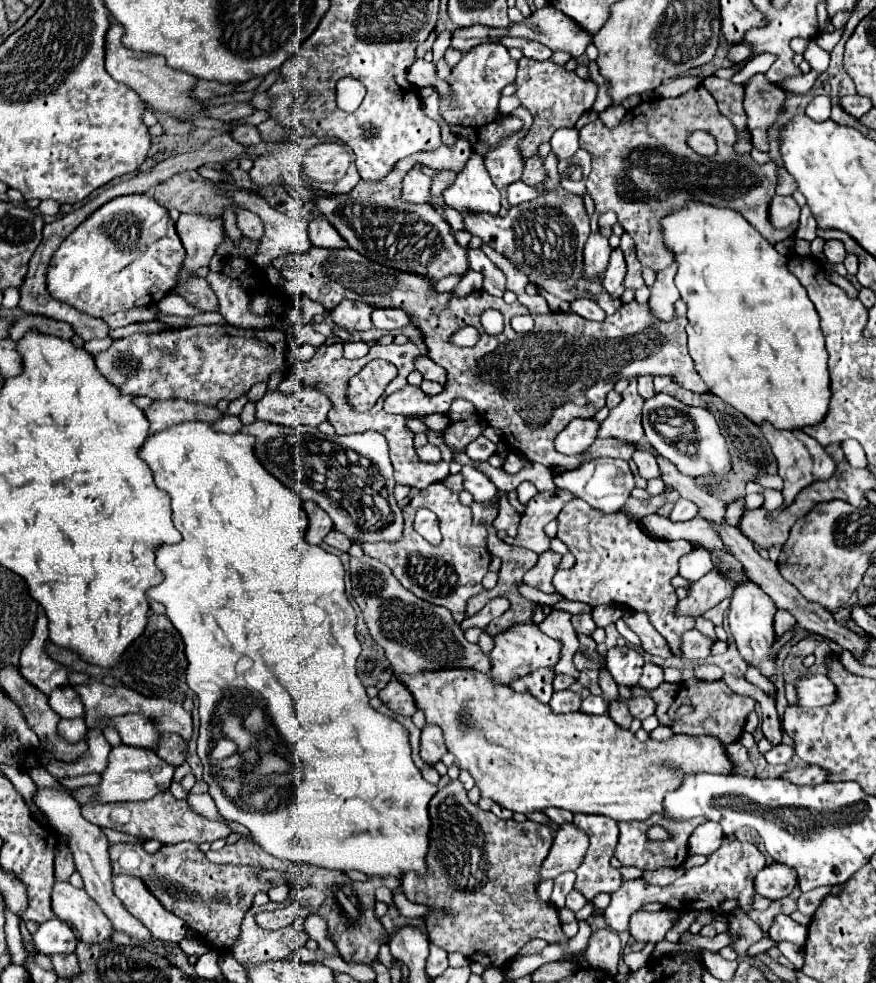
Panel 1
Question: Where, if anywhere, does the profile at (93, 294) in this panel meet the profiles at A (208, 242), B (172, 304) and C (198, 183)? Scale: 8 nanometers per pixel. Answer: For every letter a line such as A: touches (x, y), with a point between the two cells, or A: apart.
A: touches (184, 248)
B: touches (163, 297)
C: touches (159, 203)

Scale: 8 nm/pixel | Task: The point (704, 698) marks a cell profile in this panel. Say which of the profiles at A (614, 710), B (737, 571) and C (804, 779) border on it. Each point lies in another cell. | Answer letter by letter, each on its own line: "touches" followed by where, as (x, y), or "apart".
A: apart
B: apart
C: apart

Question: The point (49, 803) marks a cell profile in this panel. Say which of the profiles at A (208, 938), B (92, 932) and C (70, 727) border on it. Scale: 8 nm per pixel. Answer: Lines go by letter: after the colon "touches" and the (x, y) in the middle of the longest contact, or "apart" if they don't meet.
A: touches (109, 860)
B: touches (100, 908)
C: apart

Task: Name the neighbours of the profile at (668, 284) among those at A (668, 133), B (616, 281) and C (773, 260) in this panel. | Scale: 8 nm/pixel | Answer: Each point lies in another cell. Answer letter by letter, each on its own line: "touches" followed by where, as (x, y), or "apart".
A: touches (666, 267)
B: apart
C: touches (674, 279)

